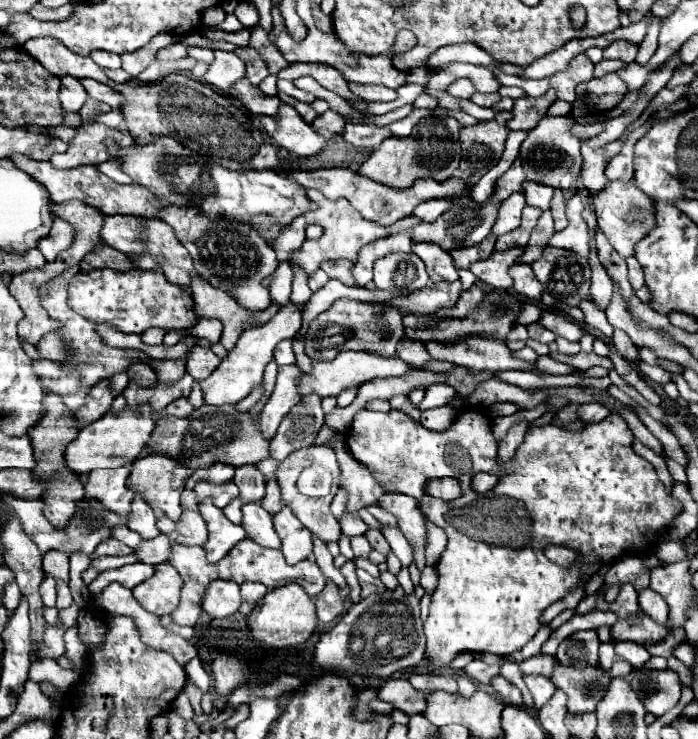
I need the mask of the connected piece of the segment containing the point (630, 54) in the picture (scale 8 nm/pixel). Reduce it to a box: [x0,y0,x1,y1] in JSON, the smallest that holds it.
[604,40,638,64]

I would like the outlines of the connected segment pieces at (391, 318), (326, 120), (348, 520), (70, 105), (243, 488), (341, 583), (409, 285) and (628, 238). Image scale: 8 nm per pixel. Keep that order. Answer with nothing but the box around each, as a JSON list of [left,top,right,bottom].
[[306,298,402,360],[312,110,346,134],[340,512,368,536],[60,76,88,112],[234,464,266,504],[314,536,346,588],[374,252,428,296],[594,182,656,258]]

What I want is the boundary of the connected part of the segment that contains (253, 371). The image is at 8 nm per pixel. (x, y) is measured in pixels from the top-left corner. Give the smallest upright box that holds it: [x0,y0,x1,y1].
[200,304,302,406]

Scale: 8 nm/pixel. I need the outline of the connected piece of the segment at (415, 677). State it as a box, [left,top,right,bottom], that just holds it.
[410,674,456,694]

